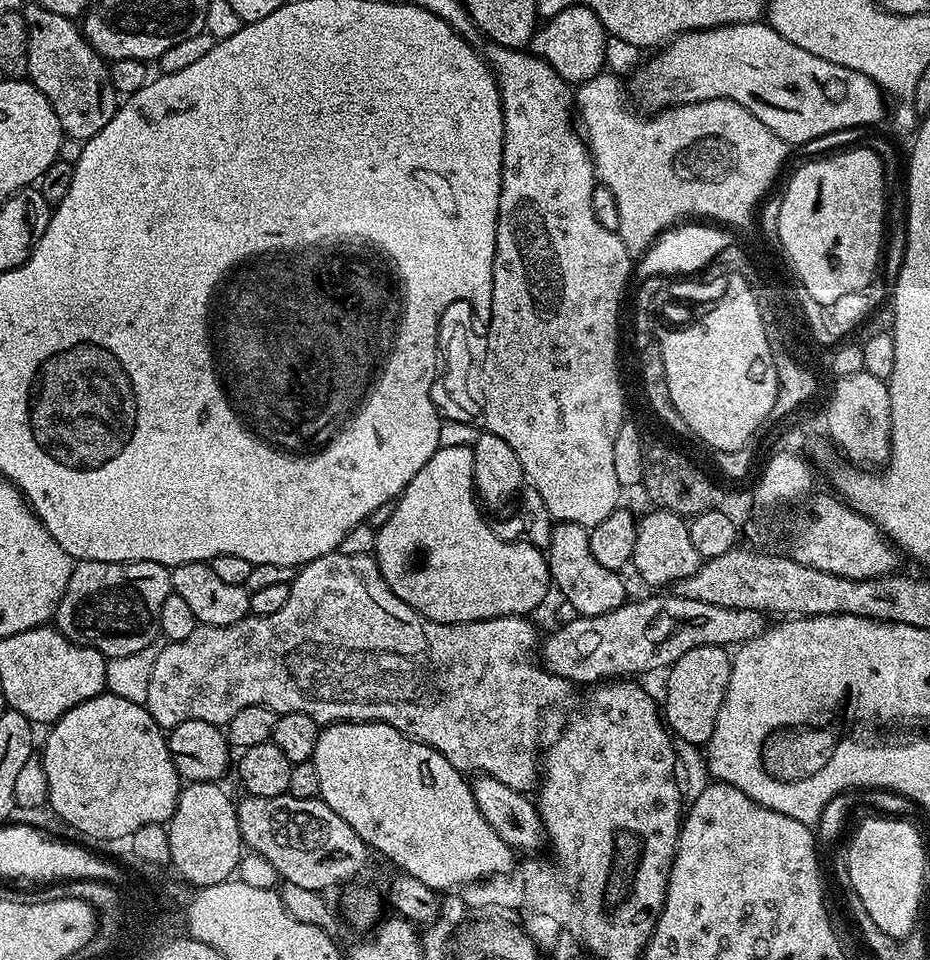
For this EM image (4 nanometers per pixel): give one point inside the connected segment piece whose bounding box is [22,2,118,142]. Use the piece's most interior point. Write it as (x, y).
(62, 65)

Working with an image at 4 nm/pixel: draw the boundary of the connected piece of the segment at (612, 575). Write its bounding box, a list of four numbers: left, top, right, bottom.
[546,522,626,616]

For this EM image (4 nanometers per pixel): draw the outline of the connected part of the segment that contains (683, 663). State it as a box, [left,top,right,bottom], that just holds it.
[662,646,731,746]

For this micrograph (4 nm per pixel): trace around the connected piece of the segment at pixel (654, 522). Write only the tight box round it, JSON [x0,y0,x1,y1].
[631,507,702,590]

